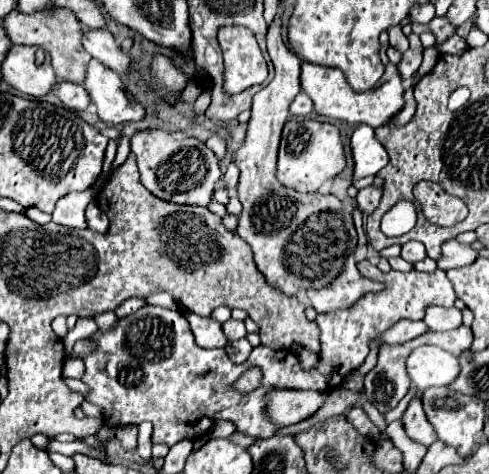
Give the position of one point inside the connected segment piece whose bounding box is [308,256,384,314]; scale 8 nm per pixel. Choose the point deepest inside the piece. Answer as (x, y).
(349, 286)

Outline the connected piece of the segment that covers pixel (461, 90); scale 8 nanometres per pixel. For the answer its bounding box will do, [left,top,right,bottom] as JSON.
[448,86,470,112]

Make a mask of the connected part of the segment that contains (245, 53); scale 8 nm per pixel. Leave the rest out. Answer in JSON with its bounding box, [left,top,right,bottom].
[218,26,268,94]

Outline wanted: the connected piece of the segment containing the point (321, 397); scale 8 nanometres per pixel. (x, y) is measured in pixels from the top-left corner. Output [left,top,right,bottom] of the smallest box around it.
[266,390,326,426]

